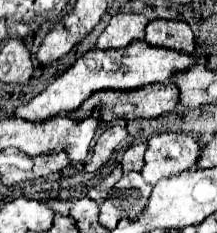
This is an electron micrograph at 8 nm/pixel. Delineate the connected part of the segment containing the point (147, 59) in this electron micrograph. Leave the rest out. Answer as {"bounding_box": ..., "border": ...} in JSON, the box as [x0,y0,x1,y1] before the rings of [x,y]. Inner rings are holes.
{"bounding_box":[16,39,196,121],"border":[[[142,39],[122,49],[94,49],[82,55],[64,75],[54,79],[54,83],[50,83],[44,93],[36,95],[26,105],[20,105],[16,109],[16,117],[44,121],[60,113],[68,115],[76,111],[82,105],[82,101],[86,101],[96,91],[102,91],[102,89],[128,91],[128,89],[142,87],[148,83],[164,83],[166,79],[172,77],[172,71],[184,71],[184,67],[190,67],[192,63],[196,63],[196,57],[192,55],[180,55],[180,51],[152,47]]]}

